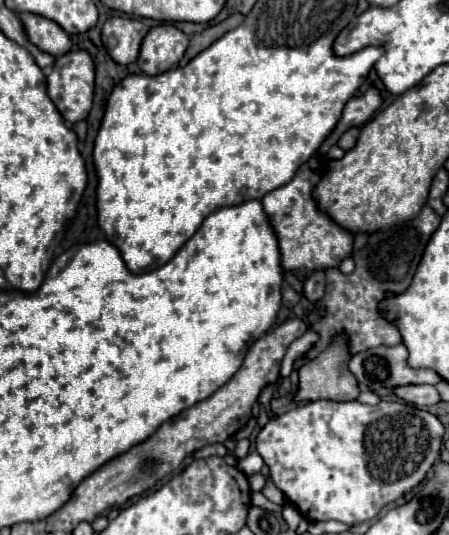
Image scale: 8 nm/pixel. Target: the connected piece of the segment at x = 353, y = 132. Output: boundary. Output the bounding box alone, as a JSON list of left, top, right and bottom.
[337,127,359,151]

